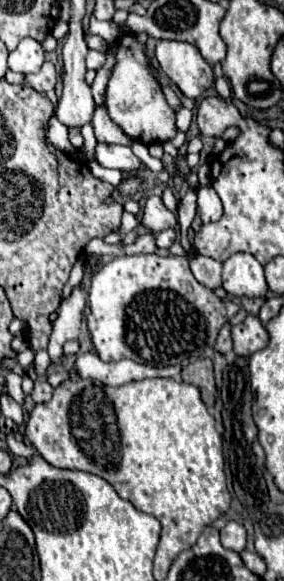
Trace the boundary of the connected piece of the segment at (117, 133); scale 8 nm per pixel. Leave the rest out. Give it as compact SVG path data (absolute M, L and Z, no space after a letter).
M99 106L93 116L93 130L97 142L107 142L107 144L121 144L121 146L131 146L131 138L109 118L105 106Z

